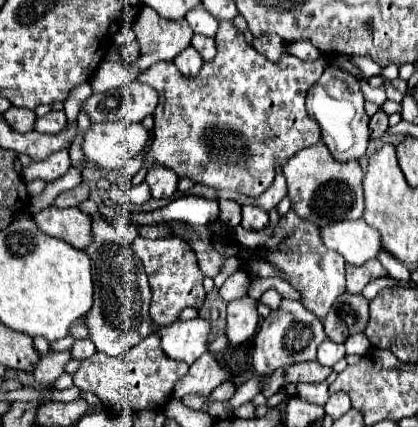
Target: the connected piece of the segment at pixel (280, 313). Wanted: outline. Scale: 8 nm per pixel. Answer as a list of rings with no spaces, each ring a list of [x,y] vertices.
[[[282,299],[280,307],[272,311],[260,325],[256,339],[254,339],[254,349],[252,349],[252,367],[260,375],[270,375],[278,367],[290,365],[290,363],[302,363],[302,361],[312,361],[316,359],[316,347],[326,341],[324,325],[322,321],[312,315],[310,311],[304,309],[302,303]]]

